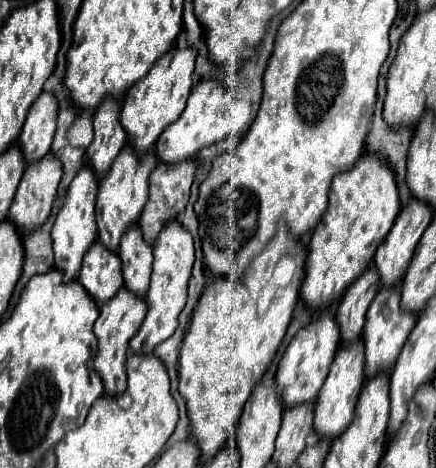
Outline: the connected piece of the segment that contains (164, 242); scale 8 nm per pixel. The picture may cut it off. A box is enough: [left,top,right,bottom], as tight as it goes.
[130,221,194,353]

